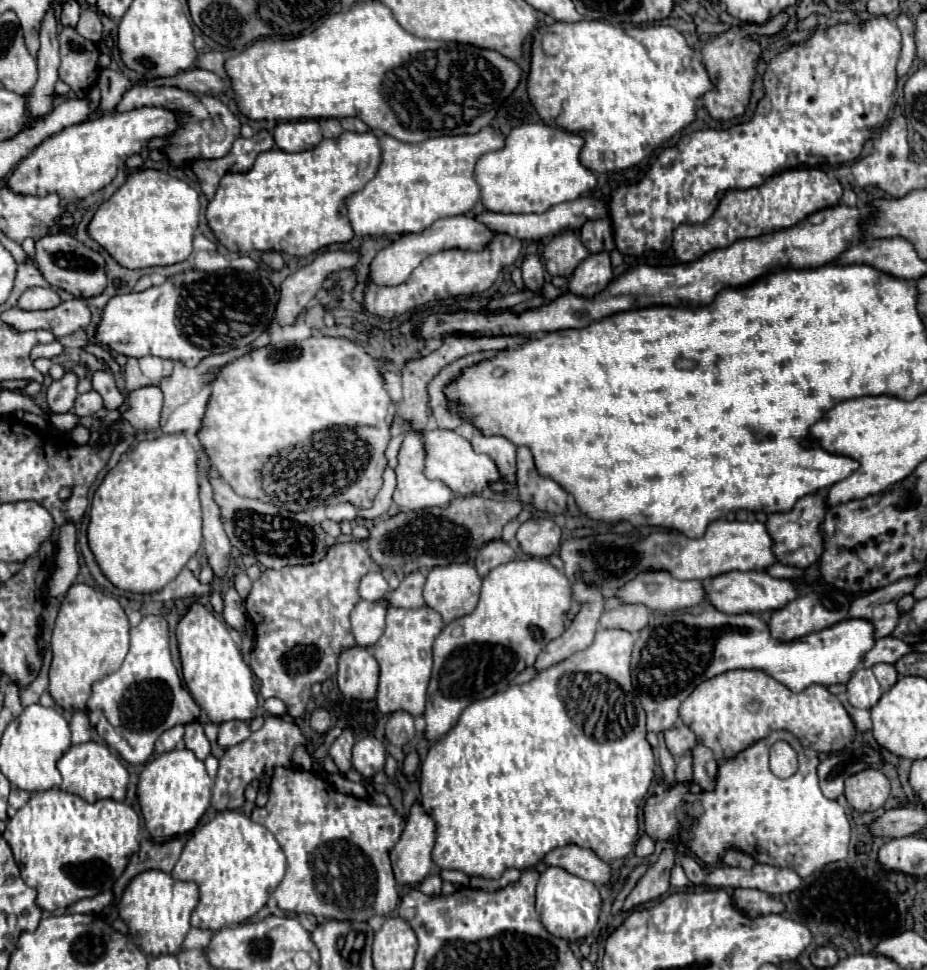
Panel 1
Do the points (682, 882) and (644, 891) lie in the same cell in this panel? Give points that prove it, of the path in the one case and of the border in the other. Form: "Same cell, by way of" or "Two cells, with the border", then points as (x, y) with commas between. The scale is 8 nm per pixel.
Two cells, with the border (672, 890), (669, 878), (671, 875), (671, 870), (675, 867), (675, 864), (678, 861)

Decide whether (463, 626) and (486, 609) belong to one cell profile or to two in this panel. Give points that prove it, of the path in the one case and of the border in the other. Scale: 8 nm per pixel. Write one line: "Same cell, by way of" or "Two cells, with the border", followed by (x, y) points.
Same cell, by way of (475, 619)

